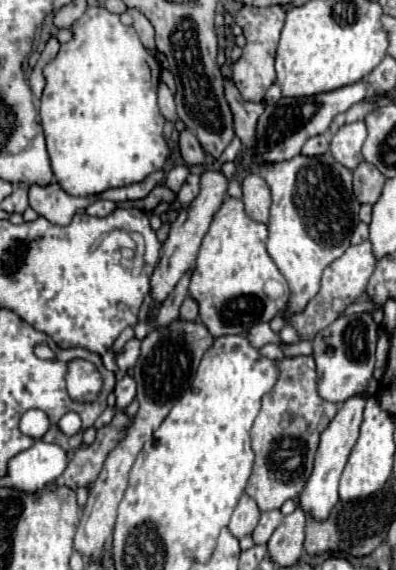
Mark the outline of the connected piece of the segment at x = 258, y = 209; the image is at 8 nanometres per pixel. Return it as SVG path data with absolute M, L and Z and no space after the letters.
M250 173L242 181L242 201L244 201L244 211L248 213L248 217L252 217L252 221L258 223L268 221L270 189L258 173Z

